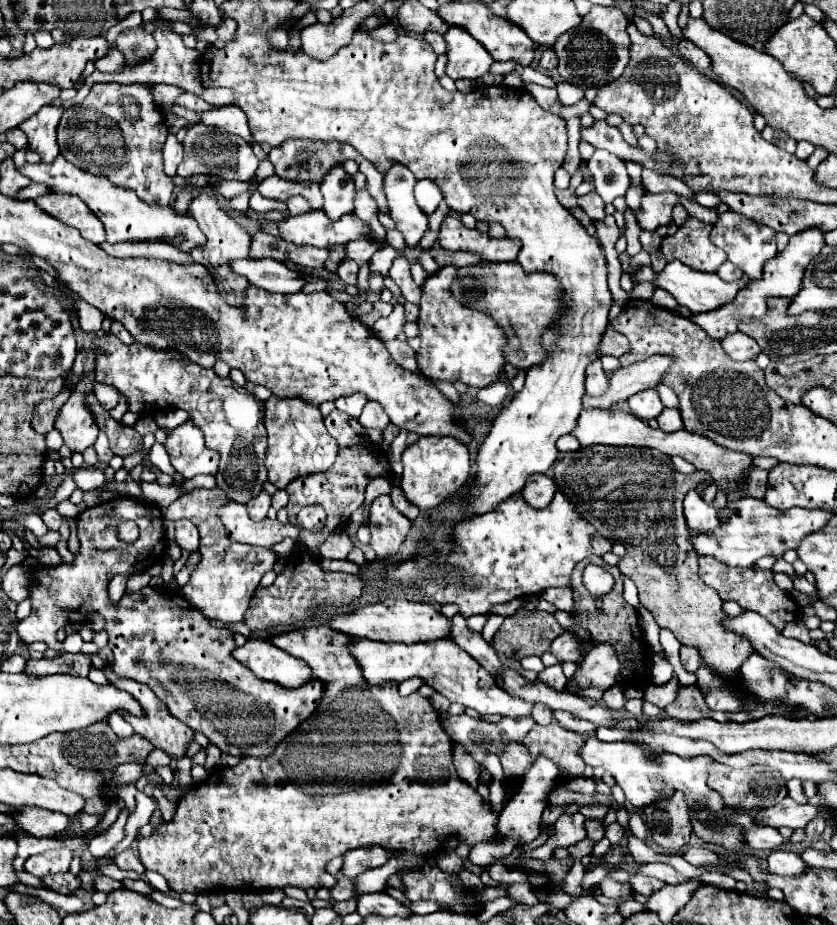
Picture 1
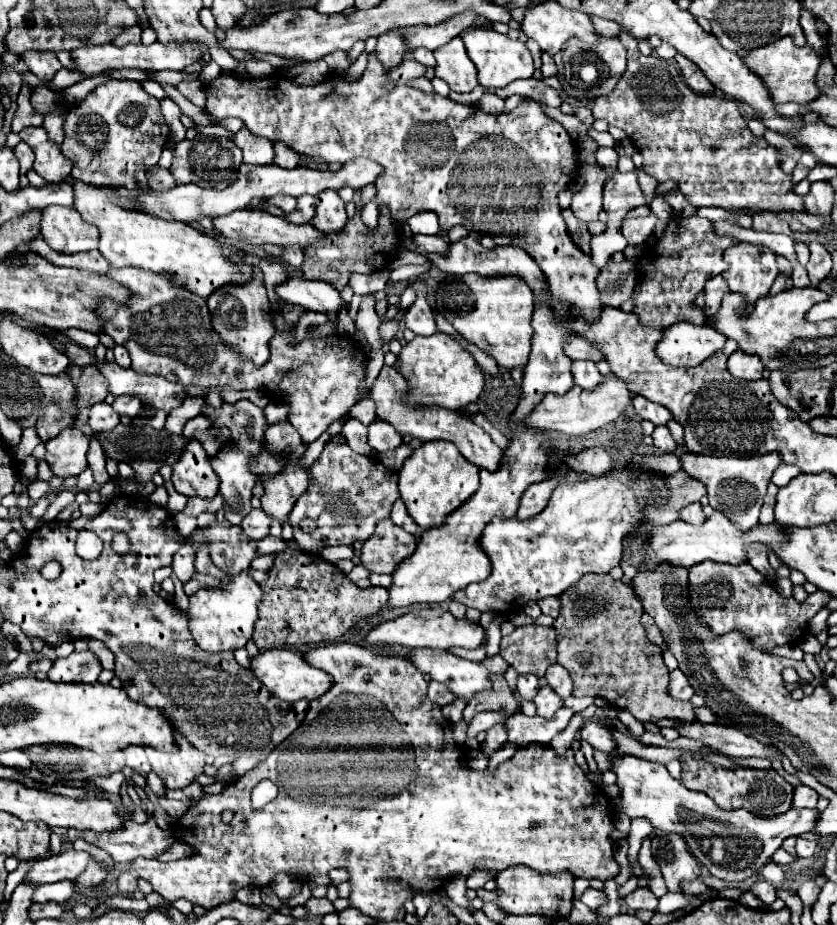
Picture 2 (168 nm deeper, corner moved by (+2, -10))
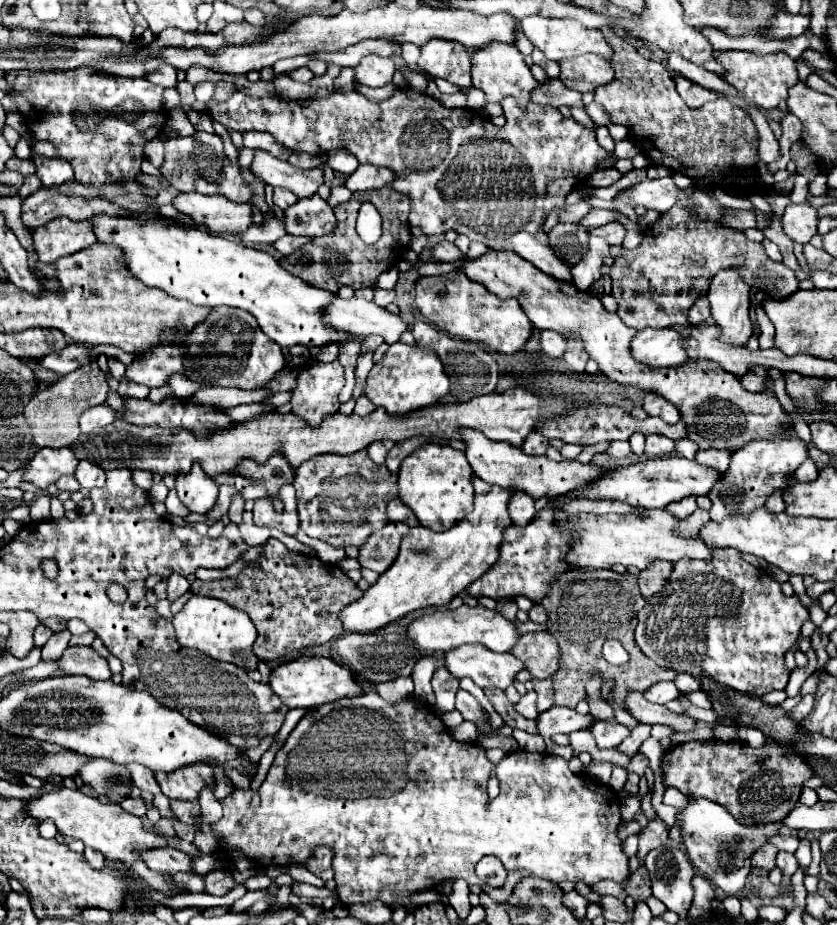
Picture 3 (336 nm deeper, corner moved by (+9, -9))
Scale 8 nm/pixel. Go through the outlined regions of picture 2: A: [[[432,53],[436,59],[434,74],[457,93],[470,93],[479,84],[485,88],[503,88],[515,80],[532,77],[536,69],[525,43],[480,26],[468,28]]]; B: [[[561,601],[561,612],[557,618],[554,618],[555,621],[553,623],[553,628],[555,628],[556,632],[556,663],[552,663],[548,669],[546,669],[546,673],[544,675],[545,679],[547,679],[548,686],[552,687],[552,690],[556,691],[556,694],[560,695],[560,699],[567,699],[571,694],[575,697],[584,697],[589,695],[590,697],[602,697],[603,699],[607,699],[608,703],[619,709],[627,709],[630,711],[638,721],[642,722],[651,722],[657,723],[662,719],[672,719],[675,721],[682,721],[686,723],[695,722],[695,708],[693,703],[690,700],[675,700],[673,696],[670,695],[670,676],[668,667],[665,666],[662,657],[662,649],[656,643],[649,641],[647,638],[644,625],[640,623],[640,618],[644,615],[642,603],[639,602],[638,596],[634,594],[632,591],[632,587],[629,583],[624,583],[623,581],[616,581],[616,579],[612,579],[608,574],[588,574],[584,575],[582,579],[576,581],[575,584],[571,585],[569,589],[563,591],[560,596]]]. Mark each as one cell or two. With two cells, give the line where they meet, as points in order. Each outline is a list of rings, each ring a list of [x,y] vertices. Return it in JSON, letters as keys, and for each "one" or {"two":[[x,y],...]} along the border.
{"A":{"two":[[458,37],[474,64],[479,83]]},"B":{"two":[[556,663],[558,662],[567,671],[573,684],[572,693]]}}

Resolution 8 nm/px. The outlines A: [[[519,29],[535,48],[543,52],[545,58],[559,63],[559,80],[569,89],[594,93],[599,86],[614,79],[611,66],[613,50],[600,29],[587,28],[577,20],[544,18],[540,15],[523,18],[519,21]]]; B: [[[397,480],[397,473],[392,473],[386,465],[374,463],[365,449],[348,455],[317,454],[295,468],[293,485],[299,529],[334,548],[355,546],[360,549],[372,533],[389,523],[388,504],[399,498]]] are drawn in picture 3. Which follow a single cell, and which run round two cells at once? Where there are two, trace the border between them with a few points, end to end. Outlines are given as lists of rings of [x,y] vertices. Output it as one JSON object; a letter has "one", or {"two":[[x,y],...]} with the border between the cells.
{"A":{"two":[[610,61],[597,53],[586,52],[561,59],[558,62]]},"B":"one"}

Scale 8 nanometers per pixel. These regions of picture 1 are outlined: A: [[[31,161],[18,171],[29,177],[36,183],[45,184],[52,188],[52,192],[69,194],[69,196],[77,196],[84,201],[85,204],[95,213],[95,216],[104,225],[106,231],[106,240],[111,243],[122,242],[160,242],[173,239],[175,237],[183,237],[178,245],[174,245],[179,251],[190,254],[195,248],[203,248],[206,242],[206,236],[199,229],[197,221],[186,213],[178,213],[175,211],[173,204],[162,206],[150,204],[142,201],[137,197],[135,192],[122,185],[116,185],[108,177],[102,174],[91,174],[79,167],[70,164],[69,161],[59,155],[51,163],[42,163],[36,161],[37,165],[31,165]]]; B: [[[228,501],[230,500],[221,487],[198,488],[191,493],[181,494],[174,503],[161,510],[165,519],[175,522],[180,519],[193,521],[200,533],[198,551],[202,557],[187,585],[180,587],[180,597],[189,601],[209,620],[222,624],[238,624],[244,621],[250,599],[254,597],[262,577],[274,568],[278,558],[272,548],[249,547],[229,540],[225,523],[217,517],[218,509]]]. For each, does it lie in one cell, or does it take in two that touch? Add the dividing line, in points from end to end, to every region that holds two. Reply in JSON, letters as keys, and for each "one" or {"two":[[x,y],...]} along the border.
{"A":"one","B":"one"}

